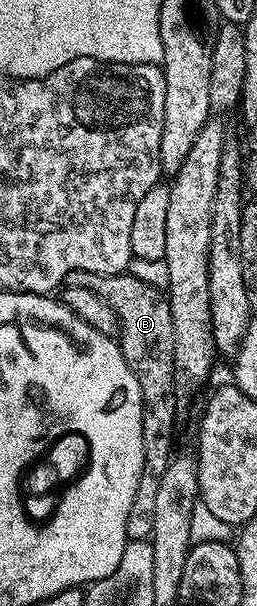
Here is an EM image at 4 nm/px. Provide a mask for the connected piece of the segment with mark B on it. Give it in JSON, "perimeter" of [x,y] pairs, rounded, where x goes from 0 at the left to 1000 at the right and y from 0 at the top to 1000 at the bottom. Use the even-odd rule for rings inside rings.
{"perimeter":[[[276,447],[261,459],[265,469],[304,470],[307,474],[339,474],[354,480],[370,480],[370,487],[385,487],[424,505],[447,513],[455,530],[471,536],[471,548],[463,551],[463,568],[471,573],[471,584],[479,592],[494,592],[494,606],[525,619],[525,625],[541,625],[541,645],[549,647],[549,668],[564,675],[556,678],[556,744],[564,746],[564,771],[556,784],[541,790],[541,810],[525,810],[525,830],[510,830],[510,843],[494,843],[494,888],[502,893],[556,893],[584,884],[591,876],[595,845],[603,843],[603,817],[607,807],[623,800],[623,790],[642,772],[658,767],[658,759],[677,749],[673,741],[673,691],[689,685],[689,655],[673,650],[681,644],[681,624],[673,620],[673,535],[665,533],[665,507],[658,505],[654,488],[630,479],[588,474],[572,467],[556,467],[556,460],[525,460],[498,447],[482,450],[424,450],[409,457],[381,450],[354,447]]]}

